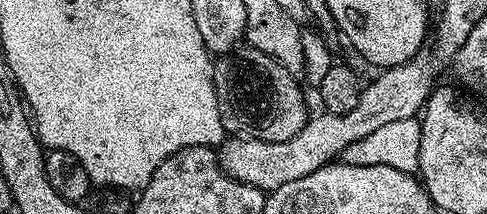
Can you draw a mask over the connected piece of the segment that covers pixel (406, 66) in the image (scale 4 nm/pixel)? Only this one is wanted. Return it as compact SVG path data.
M421 53L414 59L407 59L402 65L397 67L386 67L379 72L380 75L372 84L365 86L361 90L360 96L358 97L358 105L354 105L354 109L350 109L350 113L342 113L341 115L330 115L327 113L319 113L320 115L313 114L309 118L308 122L305 123L304 128L301 129L294 137L290 137L290 141L262 141L261 139L245 139L243 137L228 137L221 142L218 148L218 158L220 160L220 167L230 177L234 177L238 181L242 181L246 185L254 185L259 191L265 193L271 193L277 191L282 185L290 185L290 181L298 181L298 177L306 177L310 173L314 173L318 169L322 169L327 163L333 162L338 156L343 154L343 151L347 149L354 141L362 141L362 137L366 137L369 133L374 133L374 129L379 129L381 125L387 125L390 121L402 121L403 119L414 119L421 114L422 108L425 103L428 102L428 96L432 94L434 90L434 82L432 78L435 77L436 71L432 68L432 63L426 57L427 54Z

